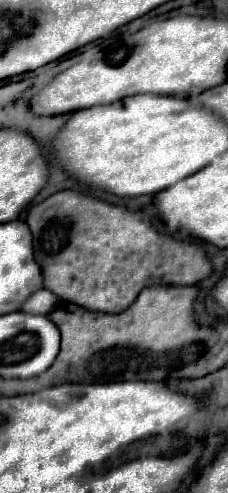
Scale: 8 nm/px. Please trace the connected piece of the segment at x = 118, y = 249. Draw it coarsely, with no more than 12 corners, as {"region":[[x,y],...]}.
{"region":[[76,190],[26,224],[44,288],[92,312],[198,284],[200,246]]}

